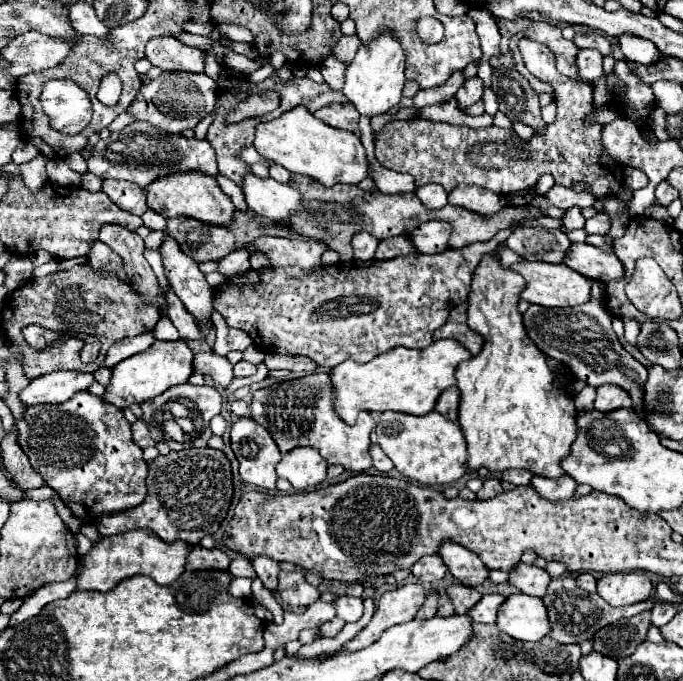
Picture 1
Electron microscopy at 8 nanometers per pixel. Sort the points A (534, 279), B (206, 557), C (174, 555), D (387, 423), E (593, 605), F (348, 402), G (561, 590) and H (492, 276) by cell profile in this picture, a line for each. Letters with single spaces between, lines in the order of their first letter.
A
B
C
D
E G
F
H

